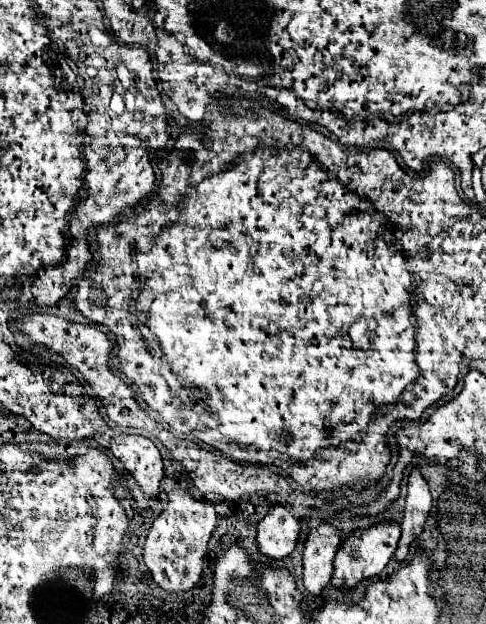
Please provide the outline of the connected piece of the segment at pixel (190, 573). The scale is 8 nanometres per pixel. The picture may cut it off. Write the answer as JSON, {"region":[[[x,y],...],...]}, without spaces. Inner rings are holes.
{"region":[[[187,490],[169,492],[167,510],[153,522],[143,546],[143,562],[147,564],[153,582],[167,592],[191,590],[203,572],[203,560],[207,556],[207,542],[215,530],[217,514],[209,502],[197,502]]]}

